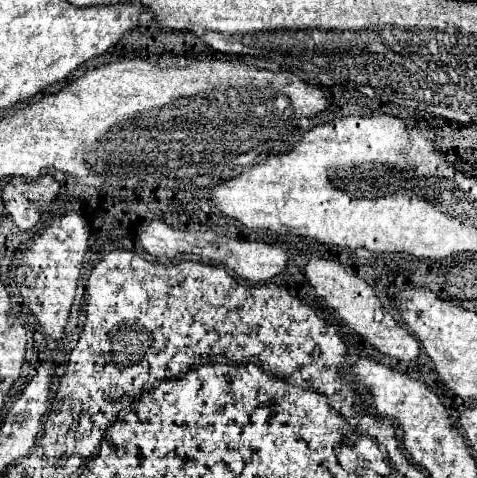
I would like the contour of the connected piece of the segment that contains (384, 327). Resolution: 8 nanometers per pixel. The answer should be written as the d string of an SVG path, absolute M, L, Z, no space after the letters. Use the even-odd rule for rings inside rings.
M313 258L305 264L305 276L309 284L315 288L317 296L325 298L327 304L359 334L363 336L371 346L375 346L381 354L387 354L395 360L415 360L419 356L419 342L417 338L407 332L391 314L387 314L377 300L373 288L361 280L357 274L345 270L339 262ZM359 296L359 300L357 300ZM359 302L359 304L357 304Z

